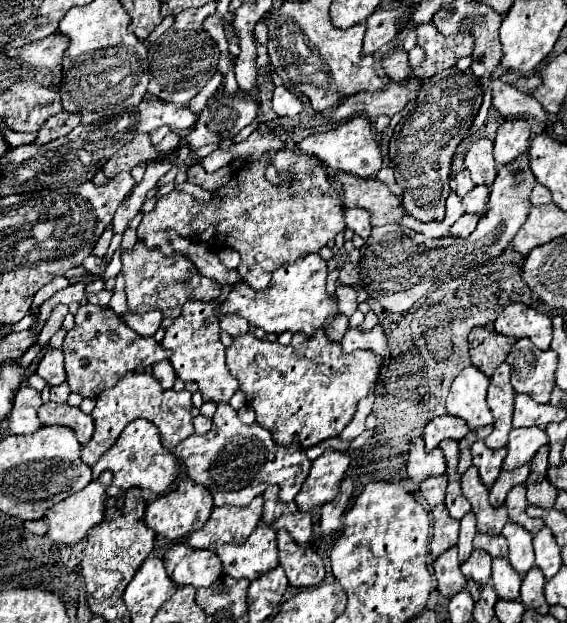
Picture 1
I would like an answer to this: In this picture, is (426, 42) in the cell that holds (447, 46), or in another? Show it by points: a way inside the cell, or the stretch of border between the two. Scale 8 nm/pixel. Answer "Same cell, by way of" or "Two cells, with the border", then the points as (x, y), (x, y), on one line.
Same cell, by way of (437, 46)

